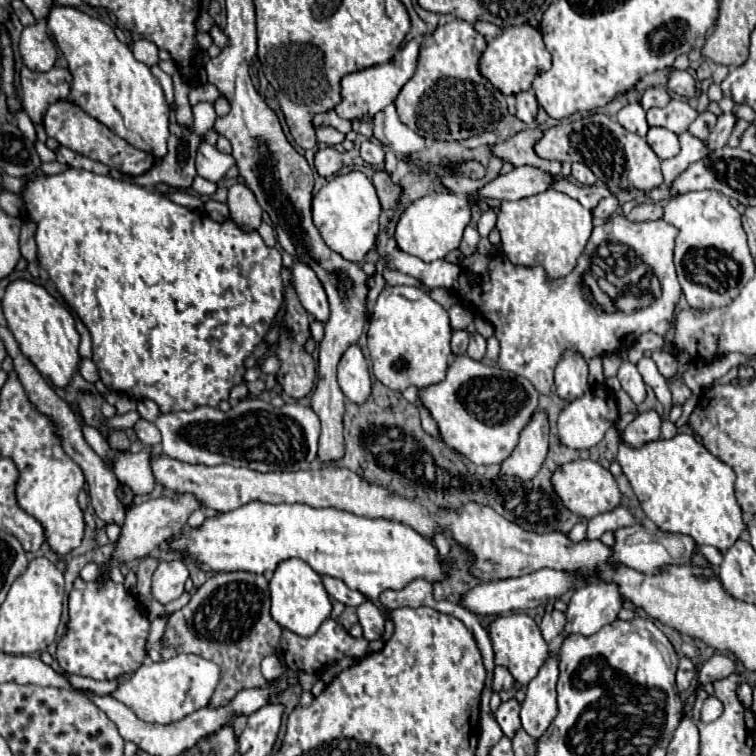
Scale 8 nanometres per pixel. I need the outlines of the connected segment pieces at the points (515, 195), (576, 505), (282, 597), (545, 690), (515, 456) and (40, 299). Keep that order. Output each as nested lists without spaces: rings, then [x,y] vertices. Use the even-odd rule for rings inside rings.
[[[519,166],[513,168],[505,176],[497,176],[483,188],[483,196],[497,200],[521,200],[525,196],[533,196],[545,192],[553,186],[555,178],[547,176],[547,172],[539,172],[539,168]]]
[[[573,460],[559,466],[551,476],[551,484],[555,488],[555,494],[563,500],[563,506],[575,512],[575,516],[587,518],[587,520],[601,512],[613,510],[621,500],[621,492],[611,472],[593,460]]]
[[[299,558],[285,560],[277,566],[269,582],[269,590],[271,590],[273,620],[299,636],[313,636],[317,628],[331,616],[333,606],[331,606],[331,598],[327,596],[327,590],[323,588],[321,576]]]
[[[551,652],[539,674],[527,684],[525,700],[521,702],[521,726],[531,738],[539,738],[557,716],[557,686],[559,652]]]
[[[539,408],[531,416],[531,422],[523,428],[519,444],[515,446],[511,456],[501,464],[501,472],[517,476],[521,480],[531,480],[539,472],[547,456],[547,438],[549,438],[547,412]]]
[[[27,280],[11,282],[3,296],[3,312],[19,342],[21,352],[35,364],[35,368],[59,388],[65,388],[79,368],[79,332],[75,330],[75,320],[69,310],[59,304],[43,286]]]

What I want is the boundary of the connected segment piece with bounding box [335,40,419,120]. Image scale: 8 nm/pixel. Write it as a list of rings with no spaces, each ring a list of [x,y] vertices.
[[[411,40],[405,46],[401,46],[401,50],[397,50],[389,62],[343,76],[341,102],[335,106],[337,116],[345,118],[345,120],[363,120],[367,116],[367,120],[373,120],[373,116],[377,112],[385,110],[389,104],[395,102],[395,98],[401,92],[401,88],[405,86],[405,82],[413,76],[415,66],[417,66],[417,54],[419,54],[419,44],[417,44],[417,40]]]

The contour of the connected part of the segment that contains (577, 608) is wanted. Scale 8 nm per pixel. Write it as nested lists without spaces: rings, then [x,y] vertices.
[[[593,582],[587,586],[579,586],[565,612],[565,636],[593,636],[601,626],[607,626],[617,618],[621,602],[623,598],[619,596],[615,584]]]

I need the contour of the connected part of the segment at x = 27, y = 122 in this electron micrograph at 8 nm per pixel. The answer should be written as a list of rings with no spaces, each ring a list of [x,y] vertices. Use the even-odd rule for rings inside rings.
[[[23,108],[19,112],[15,112],[15,122],[17,122],[19,130],[33,142],[35,140],[35,128],[33,128],[33,122],[31,122],[31,118],[27,116],[27,112]]]

